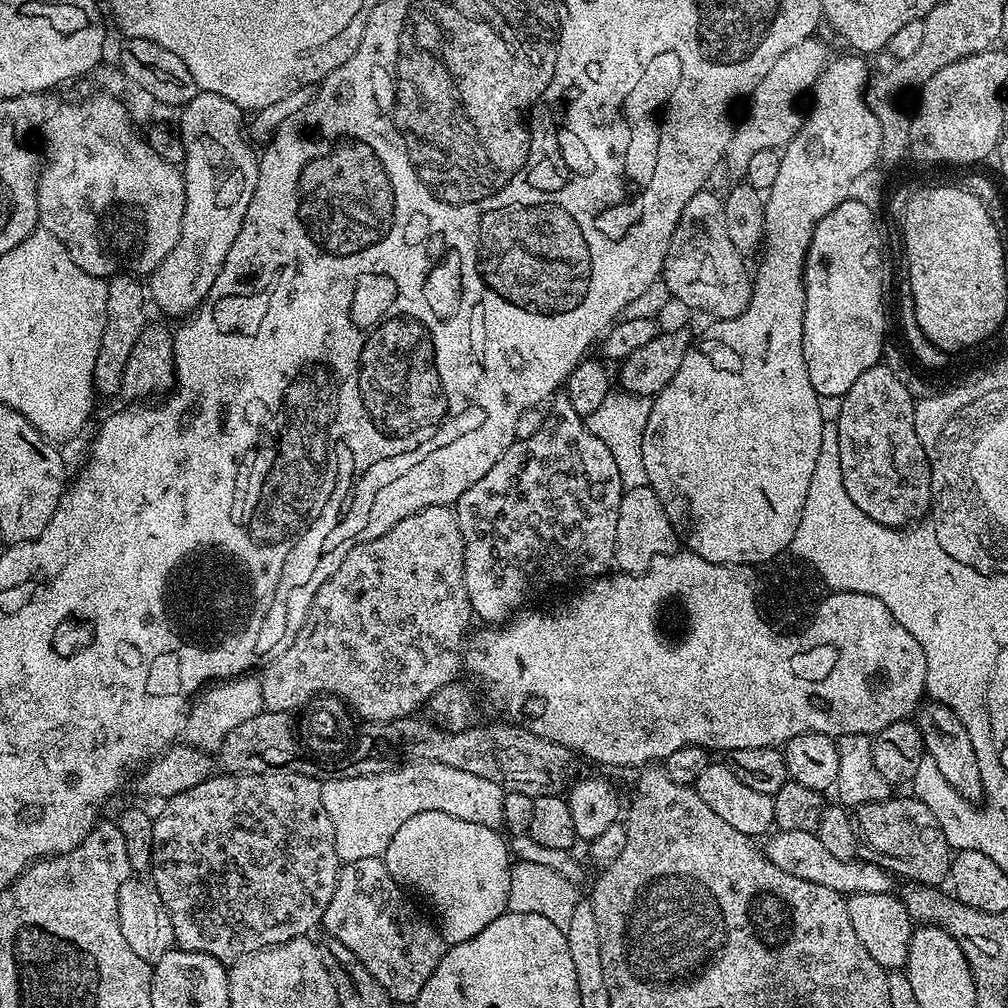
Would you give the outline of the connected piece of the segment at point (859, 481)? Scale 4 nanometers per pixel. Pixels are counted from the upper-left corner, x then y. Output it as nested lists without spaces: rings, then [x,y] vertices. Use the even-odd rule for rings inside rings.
[[[881,362],[875,364],[870,370],[866,370],[866,374],[860,375],[854,382],[854,386],[850,386],[850,390],[846,390],[846,394],[839,397],[840,413],[834,417],[834,423],[836,425],[836,433],[838,434],[838,462],[842,466],[842,486],[846,490],[846,494],[850,494],[850,502],[854,502],[854,506],[858,506],[858,510],[862,510],[862,514],[874,518],[874,522],[878,522],[887,528],[902,528],[915,525],[917,522],[925,519],[924,515],[927,514],[928,507],[933,507],[934,493],[932,490],[930,462],[926,458],[926,450],[922,450],[922,442],[918,442],[918,430],[914,430],[916,400],[914,395],[912,396],[911,390],[900,381],[899,374],[894,369],[887,368],[886,364]]]

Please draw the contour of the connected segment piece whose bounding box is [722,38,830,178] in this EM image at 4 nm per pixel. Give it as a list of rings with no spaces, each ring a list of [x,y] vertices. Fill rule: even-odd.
[[[813,38],[806,42],[798,42],[798,46],[786,50],[786,54],[782,54],[782,58],[778,58],[778,62],[770,66],[766,78],[762,78],[762,82],[754,86],[752,95],[747,97],[748,113],[741,124],[739,121],[735,125],[730,146],[724,151],[722,164],[725,169],[728,167],[730,175],[740,176],[736,178],[747,177],[750,158],[754,158],[758,150],[783,149],[784,145],[789,144],[798,134],[802,123],[802,108],[800,112],[796,103],[811,93],[829,59],[827,46],[820,38]]]

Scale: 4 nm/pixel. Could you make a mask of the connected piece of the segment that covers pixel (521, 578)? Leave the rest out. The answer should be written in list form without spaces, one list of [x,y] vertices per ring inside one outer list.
[[[560,394],[551,401],[552,413],[541,422],[540,428],[536,428],[528,437],[517,438],[490,470],[466,490],[456,500],[454,511],[458,518],[458,526],[462,530],[462,542],[464,543],[464,577],[466,578],[466,594],[470,598],[470,606],[477,621],[488,626],[500,626],[512,619],[525,607],[524,604],[535,592],[544,592],[547,588],[556,588],[559,584],[568,584],[571,580],[588,582],[597,576],[605,575],[613,567],[616,558],[616,539],[618,538],[618,506],[620,498],[626,489],[622,486],[622,478],[618,478],[618,465],[614,463],[614,457],[610,455],[610,449],[594,434],[590,434],[585,417],[579,416],[570,406],[567,395]]]

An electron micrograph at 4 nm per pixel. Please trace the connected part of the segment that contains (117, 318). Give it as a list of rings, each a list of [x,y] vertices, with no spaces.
[[[117,274],[107,281],[106,294],[106,326],[102,330],[102,342],[98,346],[98,359],[94,361],[92,386],[97,393],[104,396],[121,395],[122,374],[126,370],[126,362],[134,351],[134,342],[138,342],[138,334],[142,334],[146,323],[144,317],[144,300],[146,304],[146,288],[139,279],[131,274]]]

